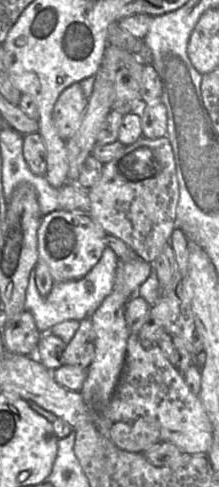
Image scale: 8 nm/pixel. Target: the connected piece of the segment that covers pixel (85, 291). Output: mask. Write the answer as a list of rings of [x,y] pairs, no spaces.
[[[106,246],[98,263],[83,278],[54,282],[50,293],[46,297],[40,295],[35,283],[35,274],[32,271],[25,292],[24,306],[25,310],[33,315],[38,331],[45,334],[57,323],[65,320],[81,321],[90,317],[111,293],[118,263],[119,260],[113,250]]]

